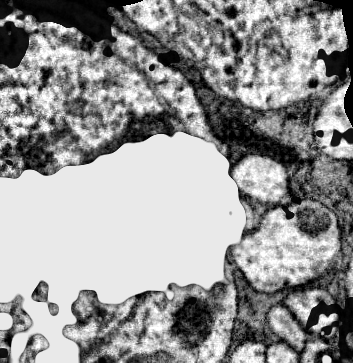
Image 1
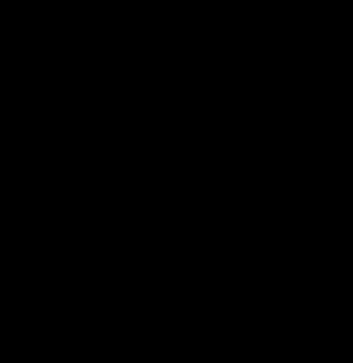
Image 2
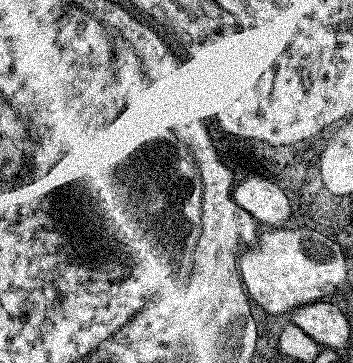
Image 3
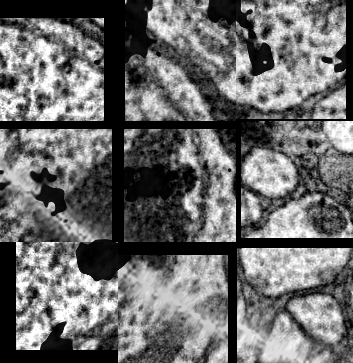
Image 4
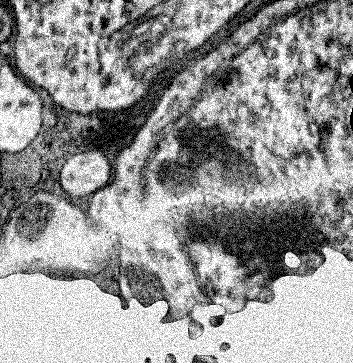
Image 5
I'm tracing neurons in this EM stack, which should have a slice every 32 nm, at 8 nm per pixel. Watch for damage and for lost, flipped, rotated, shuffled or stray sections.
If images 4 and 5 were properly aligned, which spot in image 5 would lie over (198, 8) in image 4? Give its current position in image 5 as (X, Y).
(161, 10)

